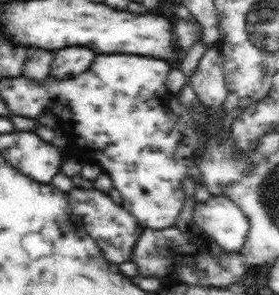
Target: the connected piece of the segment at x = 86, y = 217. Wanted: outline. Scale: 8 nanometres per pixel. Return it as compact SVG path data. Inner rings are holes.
M72 188L69 191L69 203L73 207L74 215L84 226L85 231L97 242L103 256L113 264L132 262L132 246L143 229L132 213L127 212L122 206L117 206L109 195L98 189L85 190Z

